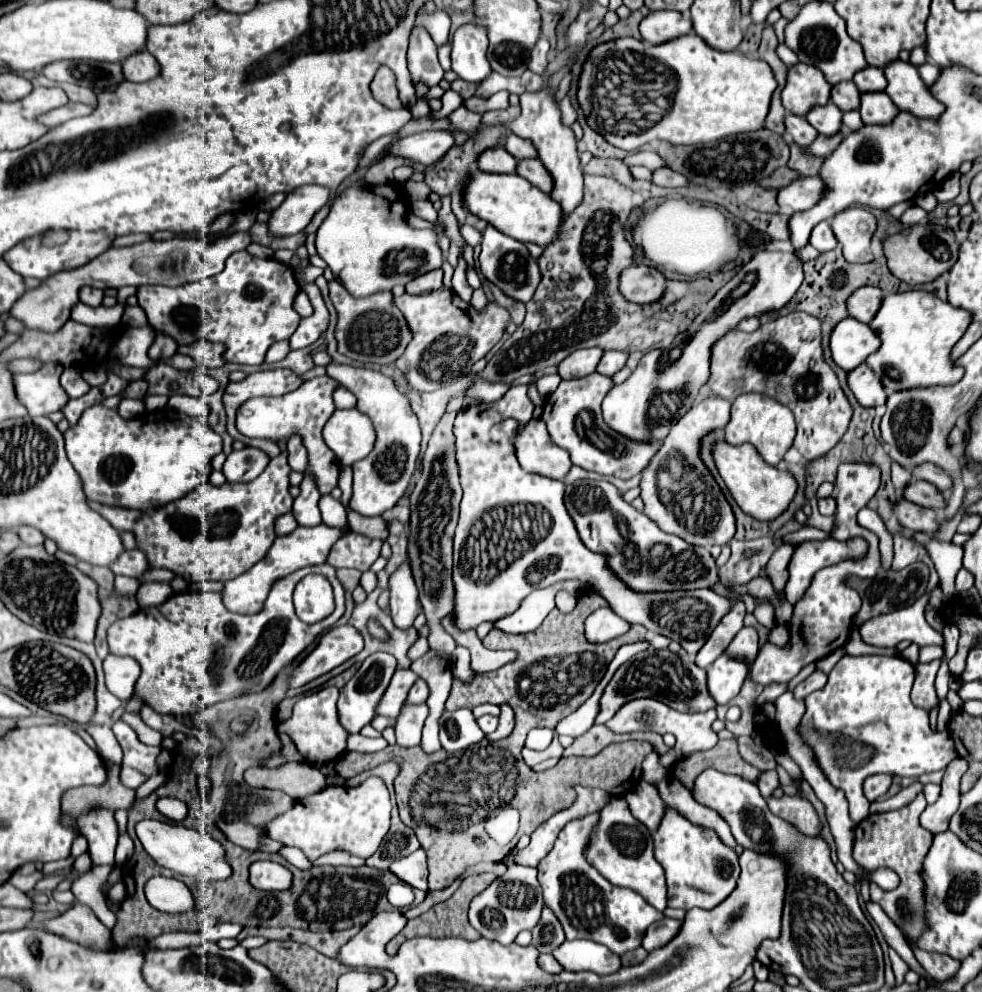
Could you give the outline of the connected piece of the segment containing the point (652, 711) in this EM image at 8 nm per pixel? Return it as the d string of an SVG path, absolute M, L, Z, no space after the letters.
M632 699L618 709L618 713L606 723L606 727L614 733L636 733L636 731L654 731L660 735L672 733L676 737L676 755L688 757L688 753L692 751L712 749L718 743L718 735L712 731L714 721L716 711L712 709L706 713L678 713L656 699Z

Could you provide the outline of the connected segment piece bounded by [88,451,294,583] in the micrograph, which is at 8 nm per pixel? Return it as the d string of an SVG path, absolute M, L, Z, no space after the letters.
M282 451L276 455L262 475L258 475L250 483L224 483L220 487L210 485L208 481L204 485L198 485L194 491L190 491L186 497L176 499L168 505L162 505L158 509L150 511L134 511L134 509L118 509L110 505L102 505L96 501L88 501L90 507L100 513L104 519L108 519L116 529L120 531L134 531L138 539L138 549L146 551L146 557L152 567L164 567L180 577L184 577L190 583L204 583L204 581L228 581L250 567L254 567L270 549L274 535L274 519L282 513L288 513L292 509L292 495L290 495L290 465L288 465L288 451Z

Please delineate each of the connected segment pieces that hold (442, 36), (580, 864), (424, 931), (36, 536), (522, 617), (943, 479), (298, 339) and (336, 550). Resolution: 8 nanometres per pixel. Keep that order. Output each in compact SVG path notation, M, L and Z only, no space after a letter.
M436 11L432 15L418 13L416 25L422 25L424 29L428 29L436 45L444 45L450 37L450 15L446 11Z
M600 811L572 819L560 831L554 849L538 865L538 881L544 889L544 903L554 911L566 939L590 939L606 945L612 953L624 955L642 945L646 929L664 919L664 913L652 909L638 893L632 889L610 885L596 867L592 867L584 855L592 831L600 821Z
M466 877L466 879L462 881L460 889L458 889L448 901L444 901L444 903L440 903L440 905L434 905L428 913L424 913L424 915L420 915L420 917L416 917L416 919L410 919L410 921L406 923L406 927L402 929L402 933L400 933L398 937L394 937L394 939L386 945L386 951L388 951L390 955L396 955L398 949L400 949L400 945L402 945L404 941L408 941L408 939L414 939L414 937L462 937L462 939L470 939L470 941L480 939L482 935L480 935L480 933L470 925L470 921L468 921L468 905L470 905L470 901L472 901L478 893L482 893L486 887L488 887L488 883L486 883L486 885L480 885L480 883L478 883L478 877Z
M28 525L18 527L18 535L20 535L20 539L22 539L22 543L24 543L24 545L42 545L42 543L46 541L44 533L40 533L38 529L28 527Z
M568 579L568 581L558 581L558 583L544 587L544 589L536 589L522 601L522 605L512 615L498 619L494 627L502 629L506 633L534 631L536 627L540 627L542 619L554 609L554 597L560 591L568 591L570 595L580 597L582 593L586 593L586 587L580 585L580 581Z
M920 465L920 469L912 471L912 477L914 479L924 479L924 481L936 485L946 497L952 491L952 479L948 477L948 473L944 473L944 469L936 467L936 465Z
M302 283L302 291L308 295L308 299L314 307L314 315L300 321L296 333L290 337L292 349L304 349L304 347L310 347L312 343L316 343L326 333L328 319L330 319L318 285L316 283Z
M350 531L348 537L342 537L340 541L336 541L336 545L328 555L328 563L336 569L350 567L364 573L380 557L380 547L382 547L382 541L368 539L364 535Z

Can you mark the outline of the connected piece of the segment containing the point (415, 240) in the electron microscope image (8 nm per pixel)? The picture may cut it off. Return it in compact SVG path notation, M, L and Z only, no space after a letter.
M364 179L350 183L334 201L328 217L320 225L316 233L316 249L318 255L328 263L336 281L352 295L352 297L368 297L372 293L390 291L394 285L406 285L420 273L438 269L442 265L442 251L438 247L438 237L430 229L414 229L406 221L408 215L408 199L400 185L396 183L380 183L368 185Z

